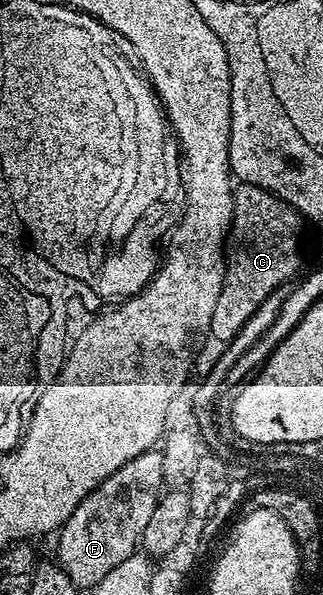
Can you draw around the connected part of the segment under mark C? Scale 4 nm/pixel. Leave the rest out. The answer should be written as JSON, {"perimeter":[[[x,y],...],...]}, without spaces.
{"perimeter":[[[241,184],[232,195],[232,228],[226,238],[226,264],[224,282],[218,295],[218,304],[214,306],[214,315],[210,315],[208,333],[219,343],[226,343],[242,331],[242,323],[258,311],[258,303],[266,295],[274,292],[279,285],[289,284],[292,276],[300,269],[300,224],[302,218],[291,205],[281,201],[275,193],[259,189],[257,185]]]}

